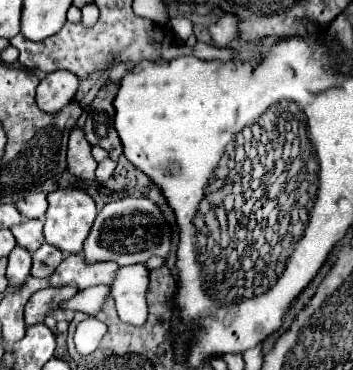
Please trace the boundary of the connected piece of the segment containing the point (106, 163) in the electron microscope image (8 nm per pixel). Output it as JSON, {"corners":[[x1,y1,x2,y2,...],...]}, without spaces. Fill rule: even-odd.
{"corners":[[109,157,103,159,103,161,97,165,97,179,99,179,99,181,107,181,107,179,111,177,113,169,115,169,115,161,111,161]]}

